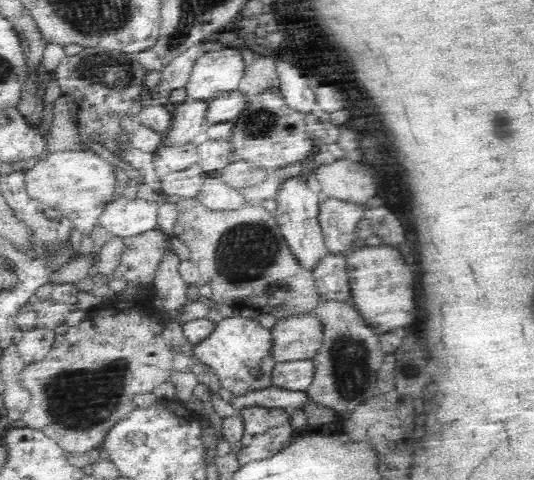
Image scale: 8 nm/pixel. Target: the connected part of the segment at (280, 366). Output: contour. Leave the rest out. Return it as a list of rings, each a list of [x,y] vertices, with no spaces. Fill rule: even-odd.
[[[311,360],[273,363],[269,373],[269,386],[280,390],[303,390],[310,386],[313,375]]]

